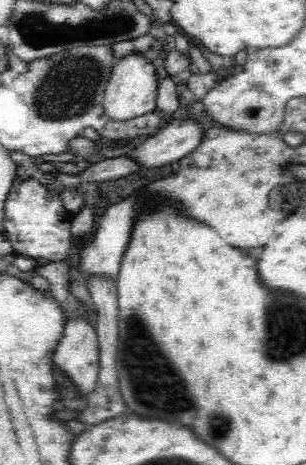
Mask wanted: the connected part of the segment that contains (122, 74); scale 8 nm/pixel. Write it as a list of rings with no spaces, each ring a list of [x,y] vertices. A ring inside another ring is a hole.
[[[127,53],[116,61],[104,95],[105,117],[116,122],[131,120],[155,112],[158,99],[159,76],[157,68],[139,53]]]

